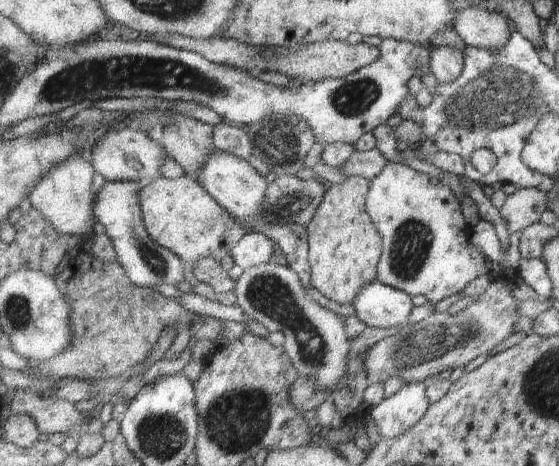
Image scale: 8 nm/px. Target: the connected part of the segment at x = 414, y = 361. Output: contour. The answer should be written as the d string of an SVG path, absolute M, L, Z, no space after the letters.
M494 280L490 288L481 294L476 302L458 314L433 312L429 317L416 324L402 326L397 333L382 339L379 344L373 344L367 349L367 358L363 358L363 363L368 375L368 382L385 385L390 378L400 377L408 383L422 383L436 374L444 372L445 369L453 370L458 366L470 364L476 355L488 357L498 344L502 344L514 332L514 322L519 317L516 314L516 306L519 302L502 282Z

